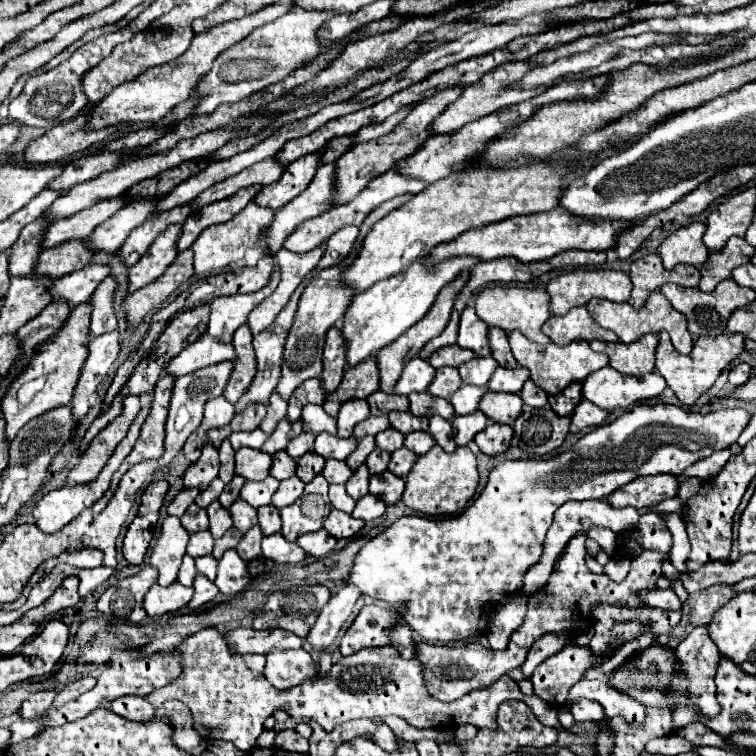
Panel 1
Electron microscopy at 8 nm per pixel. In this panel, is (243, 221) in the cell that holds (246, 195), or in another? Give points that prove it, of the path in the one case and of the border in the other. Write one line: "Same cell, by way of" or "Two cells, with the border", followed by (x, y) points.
Two cells, with the border (191, 249), (192, 244), (204, 230), (216, 224), (228, 223), (238, 212), (241, 212), (250, 202), (254, 201)

